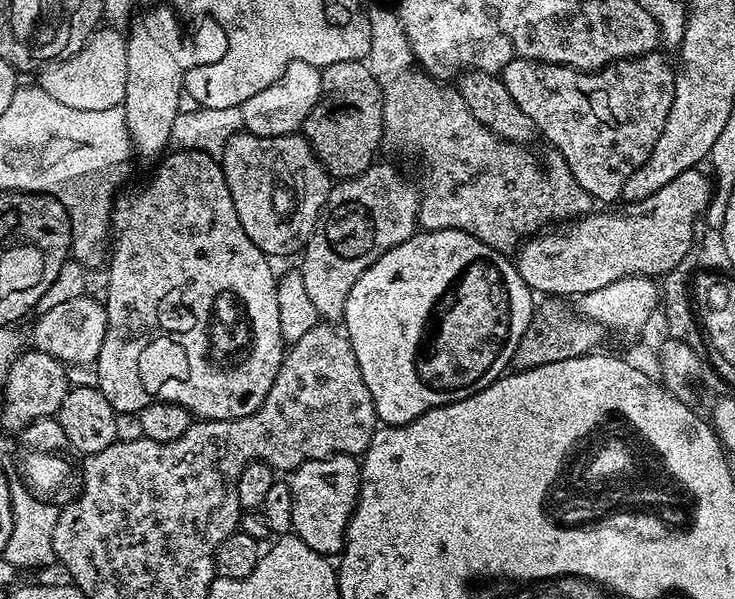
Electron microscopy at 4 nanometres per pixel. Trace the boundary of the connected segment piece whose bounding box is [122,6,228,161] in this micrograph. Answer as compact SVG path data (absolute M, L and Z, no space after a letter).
M157 6L138 16L130 24L132 36L130 32L127 37L126 94L122 107L131 151L135 155L137 152L144 160L155 161L173 139L172 127L176 115L182 111L180 96L182 100L186 66L218 62L218 58L222 58L228 49L228 36L215 20L201 19L204 21L196 28L197 38L205 40L204 53L200 56L195 38L184 33L184 28L180 25L181 17L173 9Z

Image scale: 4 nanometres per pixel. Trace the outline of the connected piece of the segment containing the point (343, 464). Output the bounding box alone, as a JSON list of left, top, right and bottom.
[290,456,361,558]

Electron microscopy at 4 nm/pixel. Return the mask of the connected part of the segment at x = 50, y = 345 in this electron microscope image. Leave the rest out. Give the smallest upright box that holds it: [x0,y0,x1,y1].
[30,296,108,366]

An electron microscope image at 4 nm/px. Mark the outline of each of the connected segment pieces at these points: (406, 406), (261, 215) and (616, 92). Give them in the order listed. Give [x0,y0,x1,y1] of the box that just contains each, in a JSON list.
[[342,228,534,426],[222,130,330,258],[502,54,676,201]]

